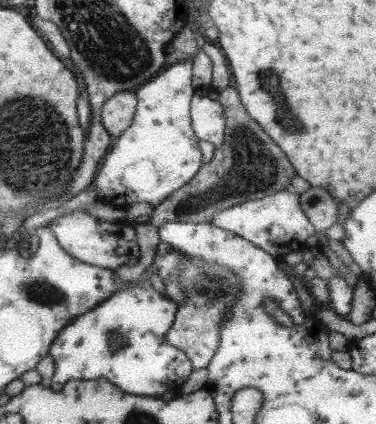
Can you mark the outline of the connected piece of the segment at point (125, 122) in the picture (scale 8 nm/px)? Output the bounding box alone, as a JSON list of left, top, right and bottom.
[102,91,136,141]

